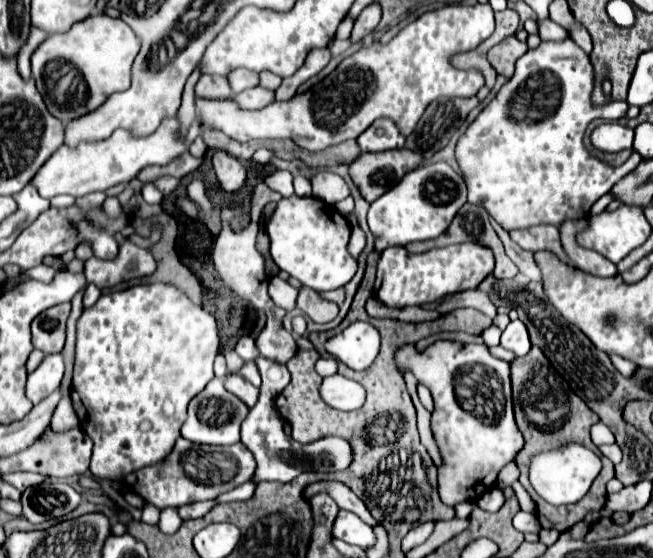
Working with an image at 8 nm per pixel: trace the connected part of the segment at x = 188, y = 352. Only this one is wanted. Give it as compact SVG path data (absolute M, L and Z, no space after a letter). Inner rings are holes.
M141 284L103 294L91 308L85 308L77 320L71 402L81 428L93 440L91 474L97 478L121 480L143 466L165 460L187 420L189 400L213 378L213 360L217 354L219 332L215 318L171 284ZM141 422L149 422L151 430L139 430Z

